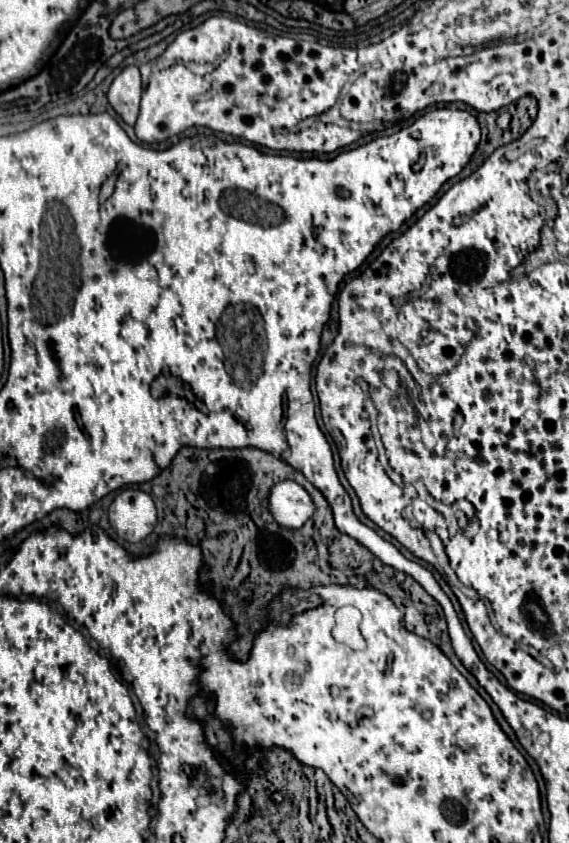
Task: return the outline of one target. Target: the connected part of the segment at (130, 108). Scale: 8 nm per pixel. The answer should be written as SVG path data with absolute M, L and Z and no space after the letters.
M126 66L114 78L108 90L110 106L130 126L136 122L136 116L138 116L140 94L142 94L142 84L140 84L140 72L136 66Z

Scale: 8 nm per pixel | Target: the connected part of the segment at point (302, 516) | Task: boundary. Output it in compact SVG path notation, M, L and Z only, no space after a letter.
M294 480L272 487L268 509L274 520L287 530L296 530L313 515L315 506L308 492Z

